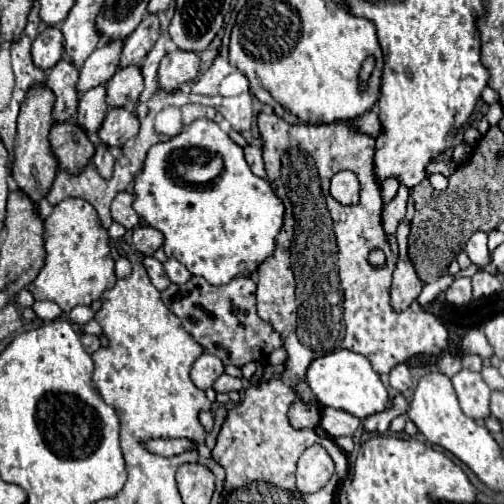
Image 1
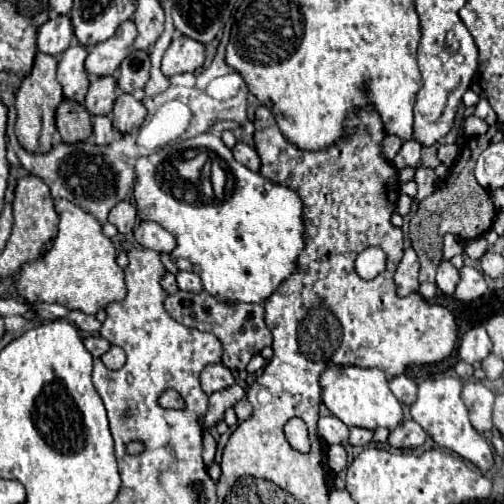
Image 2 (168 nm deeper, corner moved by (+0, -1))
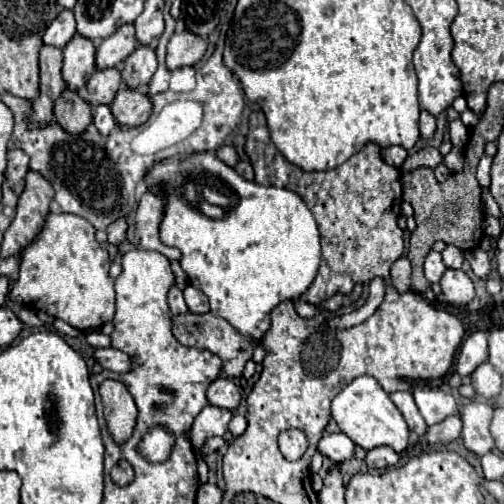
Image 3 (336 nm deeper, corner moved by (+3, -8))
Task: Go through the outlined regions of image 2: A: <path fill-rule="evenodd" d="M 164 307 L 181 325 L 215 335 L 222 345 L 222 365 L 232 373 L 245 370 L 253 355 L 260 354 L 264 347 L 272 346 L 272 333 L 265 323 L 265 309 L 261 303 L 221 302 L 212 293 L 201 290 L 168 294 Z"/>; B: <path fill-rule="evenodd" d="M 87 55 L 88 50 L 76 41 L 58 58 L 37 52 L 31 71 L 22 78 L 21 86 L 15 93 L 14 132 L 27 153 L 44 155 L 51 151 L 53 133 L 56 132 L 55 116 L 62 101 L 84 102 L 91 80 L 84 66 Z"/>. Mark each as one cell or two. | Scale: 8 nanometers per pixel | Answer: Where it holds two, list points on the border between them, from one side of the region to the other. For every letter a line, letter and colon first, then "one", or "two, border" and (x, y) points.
A: one
B: two, border (58, 58), (55, 78), (61, 87), (64, 99)

